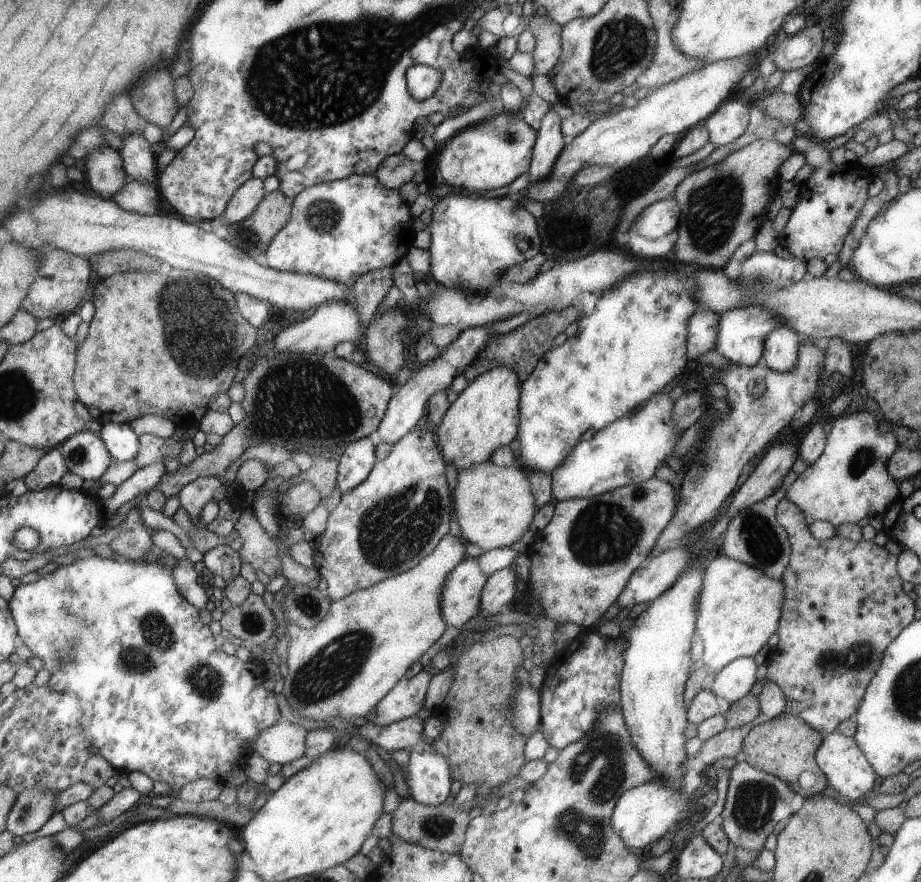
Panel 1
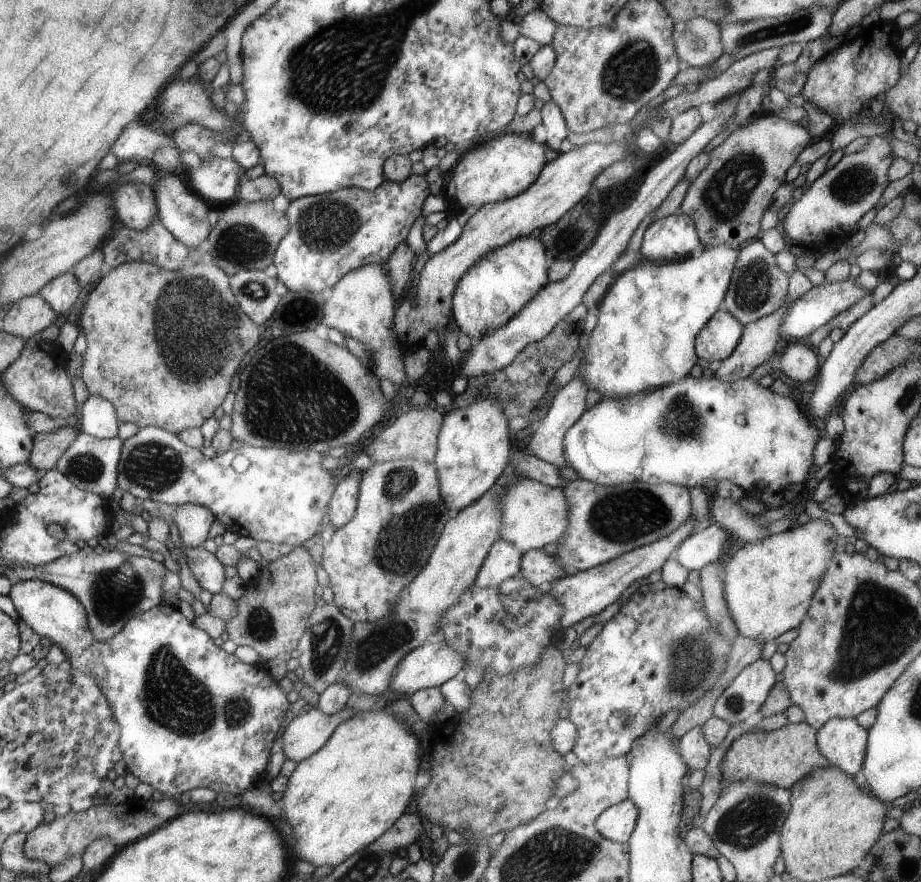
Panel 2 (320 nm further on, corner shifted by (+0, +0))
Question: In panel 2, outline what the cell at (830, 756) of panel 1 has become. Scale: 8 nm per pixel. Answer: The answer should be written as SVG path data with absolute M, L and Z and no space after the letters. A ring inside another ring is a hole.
M832 718L817 732L817 748L830 765L855 777L865 760L866 728L854 718Z

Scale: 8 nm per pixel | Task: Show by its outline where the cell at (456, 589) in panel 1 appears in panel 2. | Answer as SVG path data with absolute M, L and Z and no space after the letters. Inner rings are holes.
M499 539L489 552L488 558L485 560L477 580L474 580L473 586L496 588L496 586L504 584L506 580L519 575L522 554L510 542Z

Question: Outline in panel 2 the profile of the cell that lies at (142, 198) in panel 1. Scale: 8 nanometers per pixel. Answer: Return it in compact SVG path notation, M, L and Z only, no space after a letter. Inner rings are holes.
M152 220L144 230L133 230L121 223L116 224L113 235L106 238L101 250L110 270L124 263L139 261L154 264L163 270L176 272L182 268L182 262L188 256L188 247L180 244L180 240L176 240L158 220Z

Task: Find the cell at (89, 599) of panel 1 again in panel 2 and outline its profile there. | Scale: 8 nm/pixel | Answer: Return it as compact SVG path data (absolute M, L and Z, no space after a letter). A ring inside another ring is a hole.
M29 579L13 584L8 597L10 597L16 607L19 619L23 620L40 637L49 638L52 644L60 646L74 670L81 670L81 672L97 678L97 684L100 686L101 692L105 694L106 700L112 706L114 717L117 718L118 726L121 729L119 758L126 763L126 771L138 778L140 783L149 784L154 791L160 792L163 796L178 798L188 791L192 792L194 789L201 788L210 793L230 792L230 794L238 794L240 796L240 793L244 792L244 790L250 790L250 786L256 786L256 782L259 782L258 778L262 776L262 772L266 770L266 764L270 760L272 742L274 742L278 730L282 728L282 720L284 720L284 714L288 710L286 694L278 686L279 682L276 682L262 668L262 665L250 666L240 662L235 654L226 654L224 650L220 650L220 647L216 648L212 638L204 630L194 628L192 622L188 622L180 614L180 610L174 606L166 606L162 603L159 606L154 606L151 610L146 610L146 612L134 616L132 620L128 620L128 623L122 626L122 630L116 632L110 640L101 642L94 637L90 629L89 616L85 606L68 589L59 588L57 585L49 584L45 581Z

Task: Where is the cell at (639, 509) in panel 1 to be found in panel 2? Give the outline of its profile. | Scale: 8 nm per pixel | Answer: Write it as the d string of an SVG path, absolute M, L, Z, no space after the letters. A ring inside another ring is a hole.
M579 478L574 482L567 483L564 486L564 492L566 501L569 502L569 531L562 536L561 540L558 540L554 556L566 570L566 575L574 575L594 567L600 567L636 548L661 540L688 522L690 514L692 514L688 488L674 486L671 483L658 482L658 486L650 486L650 482L638 480L606 487Z

